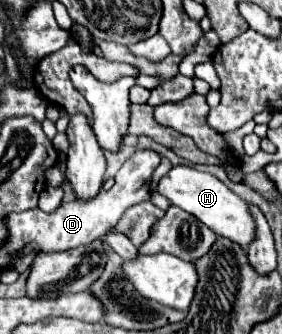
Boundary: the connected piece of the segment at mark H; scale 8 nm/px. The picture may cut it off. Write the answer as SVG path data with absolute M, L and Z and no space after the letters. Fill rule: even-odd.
M179 164L173 166L157 184L157 192L165 196L173 206L179 206L181 210L193 214L197 220L207 224L217 236L225 236L233 242L239 242L241 246L249 246L249 242L255 236L255 222L251 218L251 212L237 194L233 194L219 178L215 178L209 172L201 172L195 166Z

